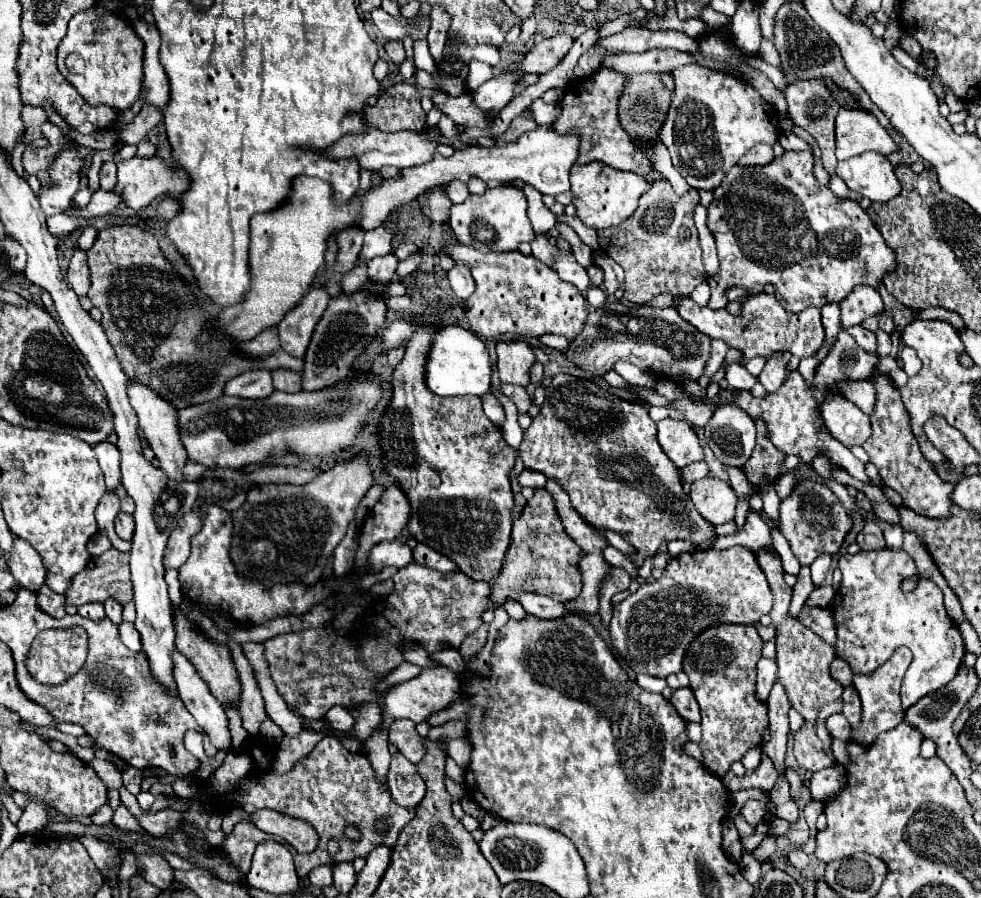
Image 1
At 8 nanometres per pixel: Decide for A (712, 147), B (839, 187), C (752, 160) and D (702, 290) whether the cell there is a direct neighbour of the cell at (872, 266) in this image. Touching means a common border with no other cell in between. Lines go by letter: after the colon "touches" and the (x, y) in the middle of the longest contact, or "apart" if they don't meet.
A: touches (724, 177)
B: touches (836, 194)
C: touches (755, 167)
D: touches (710, 290)

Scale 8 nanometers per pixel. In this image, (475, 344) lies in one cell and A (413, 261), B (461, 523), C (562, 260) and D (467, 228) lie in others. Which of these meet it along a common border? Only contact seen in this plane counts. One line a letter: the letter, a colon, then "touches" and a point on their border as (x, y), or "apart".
A: apart
B: touches (426, 367)
C: apart
D: apart

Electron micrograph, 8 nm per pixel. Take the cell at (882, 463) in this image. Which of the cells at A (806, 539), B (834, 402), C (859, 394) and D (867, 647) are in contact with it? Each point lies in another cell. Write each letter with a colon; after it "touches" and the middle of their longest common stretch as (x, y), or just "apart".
A: apart
B: touches (871, 430)
C: touches (875, 396)
D: apart

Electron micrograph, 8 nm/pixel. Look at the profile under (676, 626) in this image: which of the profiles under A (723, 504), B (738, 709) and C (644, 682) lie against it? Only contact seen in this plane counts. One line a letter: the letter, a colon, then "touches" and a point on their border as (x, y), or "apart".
A: apart
B: touches (705, 628)
C: touches (650, 675)

